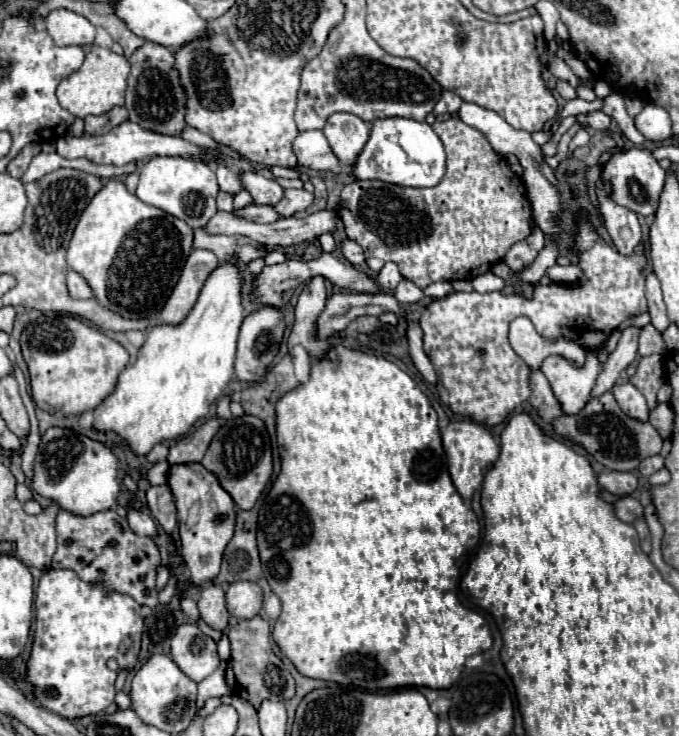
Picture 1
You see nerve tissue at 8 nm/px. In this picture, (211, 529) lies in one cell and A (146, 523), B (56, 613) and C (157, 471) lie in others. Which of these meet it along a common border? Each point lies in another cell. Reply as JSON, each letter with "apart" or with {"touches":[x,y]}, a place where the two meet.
{"A":"apart","B":"apart","C":{"touches":[167,474]}}

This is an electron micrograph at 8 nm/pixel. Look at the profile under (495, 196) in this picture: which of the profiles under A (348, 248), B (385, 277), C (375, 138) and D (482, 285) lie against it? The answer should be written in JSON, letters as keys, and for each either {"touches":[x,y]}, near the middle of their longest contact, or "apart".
{"A":{"touches":[362,250]},"B":{"touches":[397,267]},"C":{"touches":[413,186]},"D":{"touches":[480,274]}}

